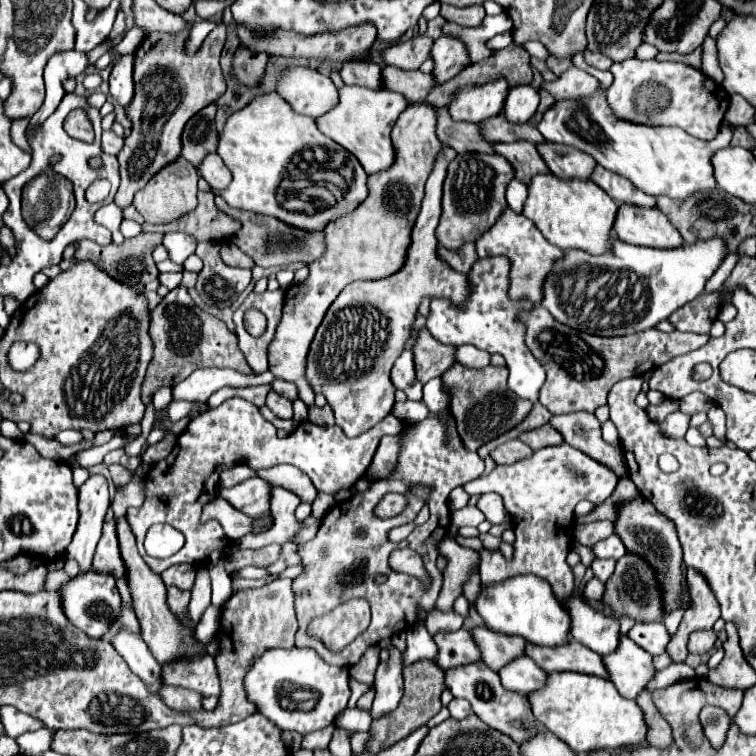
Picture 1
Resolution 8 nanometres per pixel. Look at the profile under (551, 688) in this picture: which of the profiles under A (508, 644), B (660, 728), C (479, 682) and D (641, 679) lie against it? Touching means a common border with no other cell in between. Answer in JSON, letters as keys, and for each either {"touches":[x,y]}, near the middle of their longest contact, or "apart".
{"A":"apart","B":{"touches":[643,720]},"C":{"touches":[533,713]},"D":{"touches":[619,692]}}

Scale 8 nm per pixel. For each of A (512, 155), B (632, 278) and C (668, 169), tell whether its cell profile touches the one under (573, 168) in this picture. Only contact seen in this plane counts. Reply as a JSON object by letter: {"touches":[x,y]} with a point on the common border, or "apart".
{"A":{"touches":[541,157]},"B":"apart","C":{"touches":[573,147]}}

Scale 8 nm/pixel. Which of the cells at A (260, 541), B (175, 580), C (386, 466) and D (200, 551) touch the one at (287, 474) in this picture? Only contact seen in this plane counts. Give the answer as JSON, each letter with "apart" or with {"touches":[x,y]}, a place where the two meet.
{"A":{"touches":[288,489]},"B":"apart","C":"apart","D":{"touches":[297,468]}}

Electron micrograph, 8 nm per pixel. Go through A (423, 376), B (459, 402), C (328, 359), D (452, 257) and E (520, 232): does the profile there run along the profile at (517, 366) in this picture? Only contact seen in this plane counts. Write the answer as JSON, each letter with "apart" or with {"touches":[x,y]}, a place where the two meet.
{"A":{"touches":[437,338]},"B":{"touches":[508,378]},"C":{"touches":[451,299]},"D":{"touches":[471,266]},"E":{"touches":[509,278]}}

